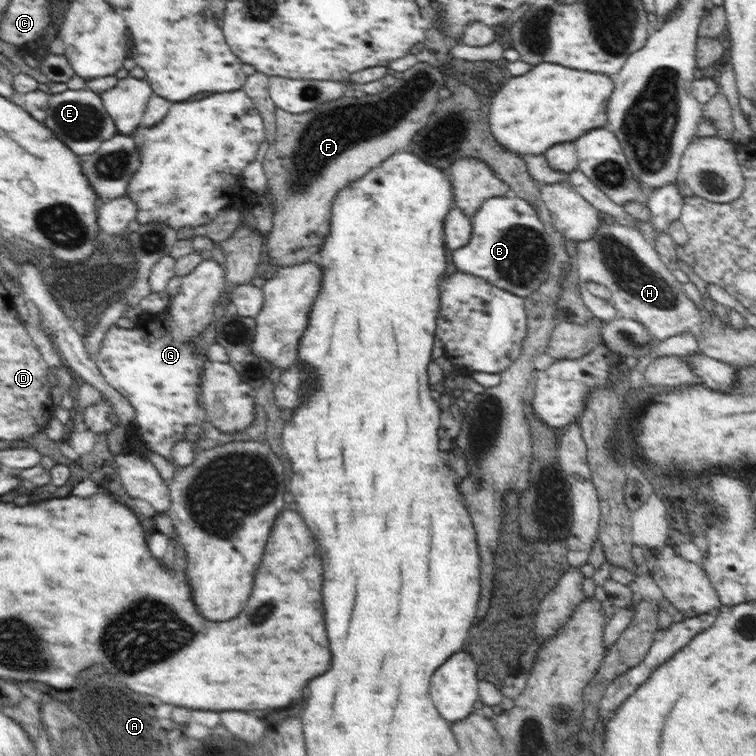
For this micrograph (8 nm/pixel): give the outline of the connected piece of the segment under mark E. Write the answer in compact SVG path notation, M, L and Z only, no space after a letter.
M66 89L49 95L48 116L43 123L79 158L94 154L104 141L117 134L111 116L107 113L99 93Z

